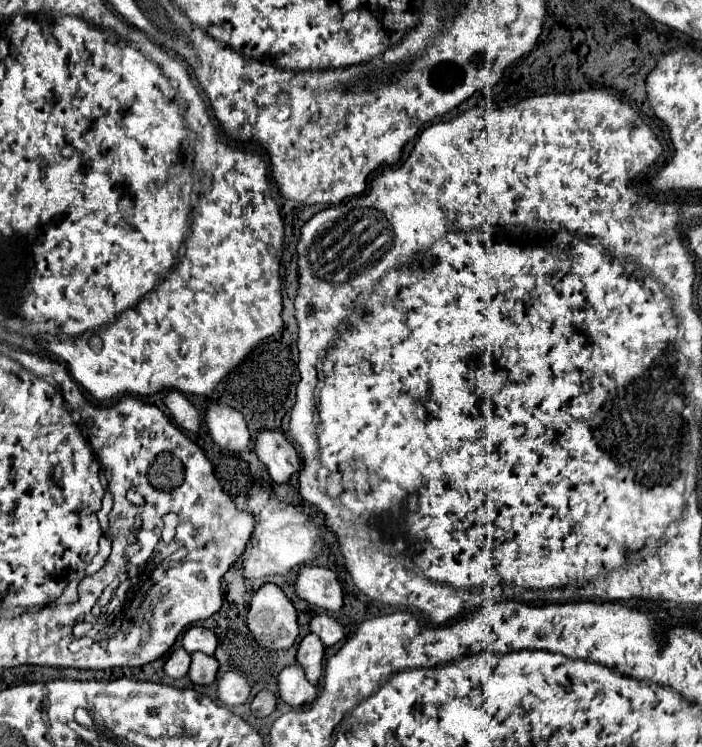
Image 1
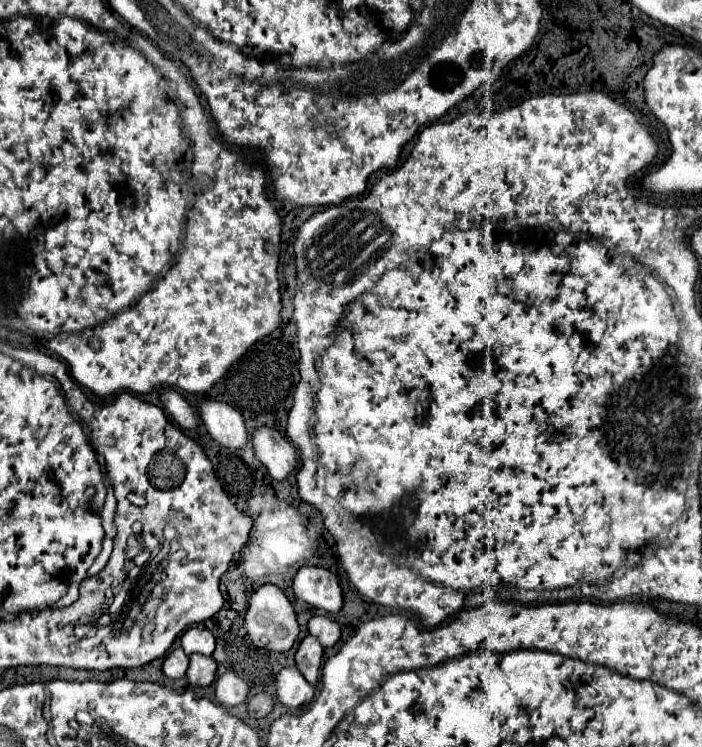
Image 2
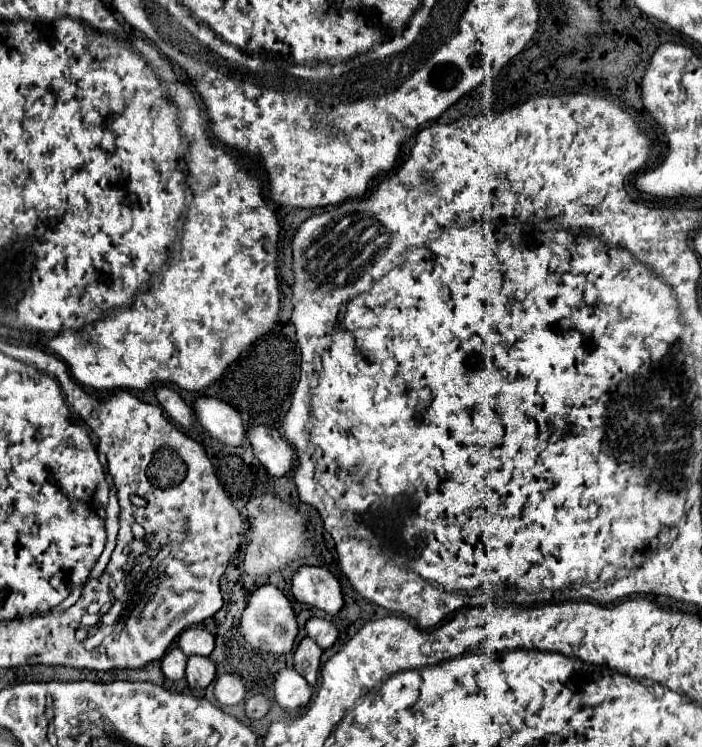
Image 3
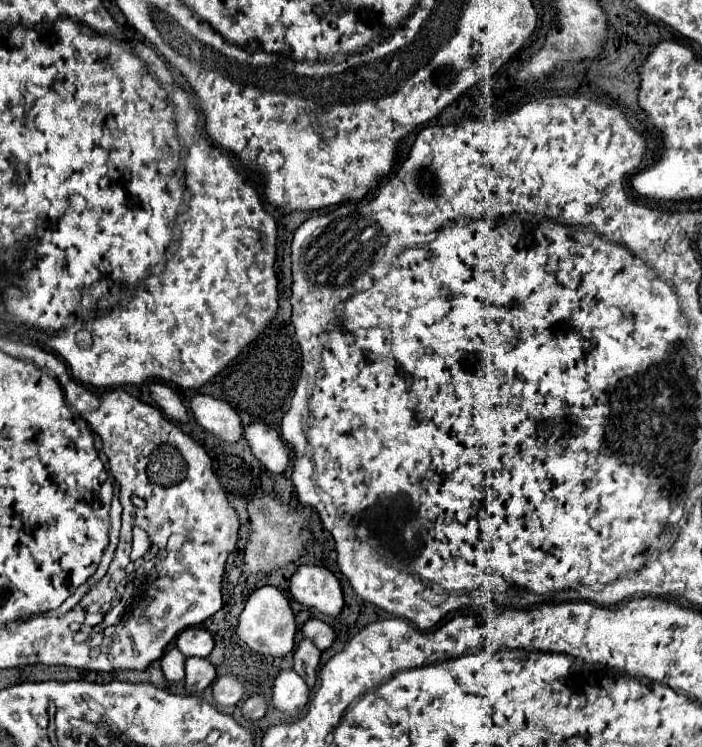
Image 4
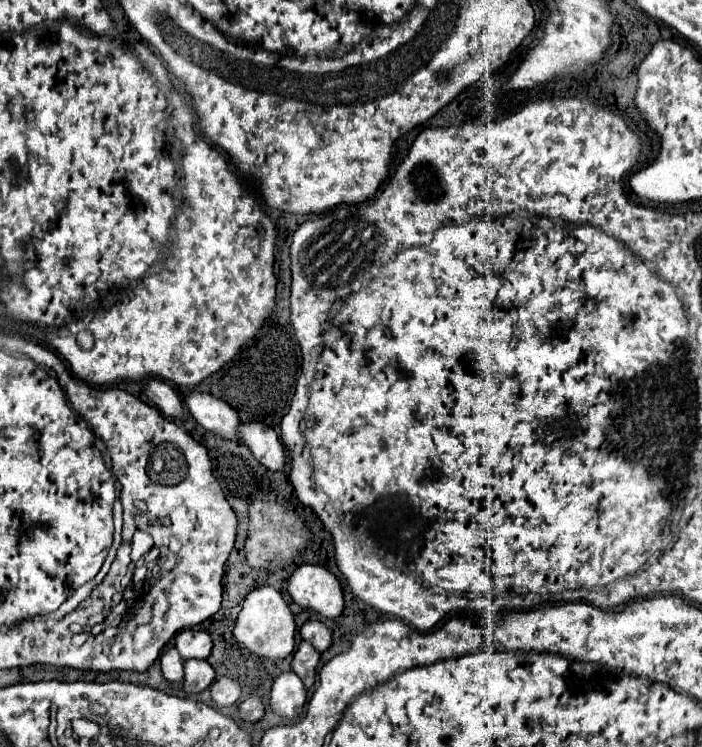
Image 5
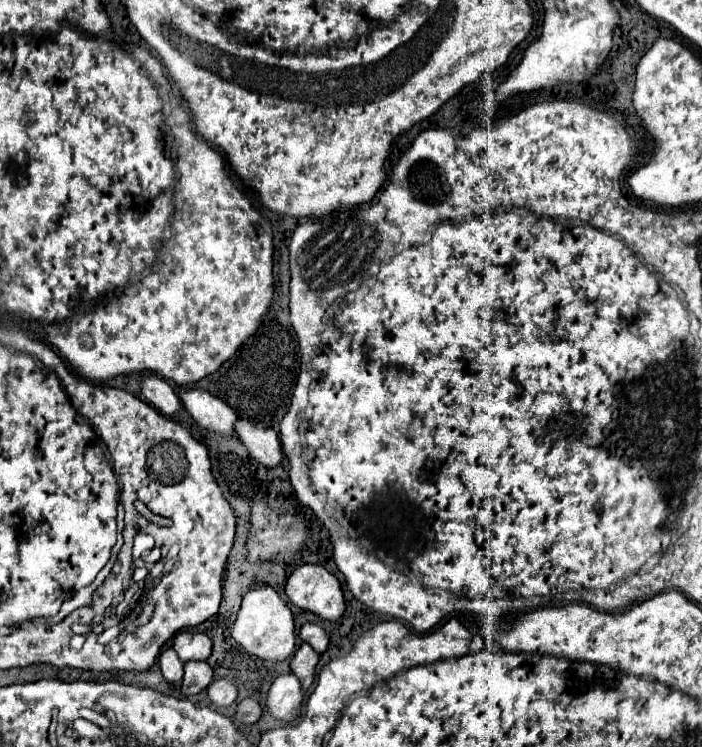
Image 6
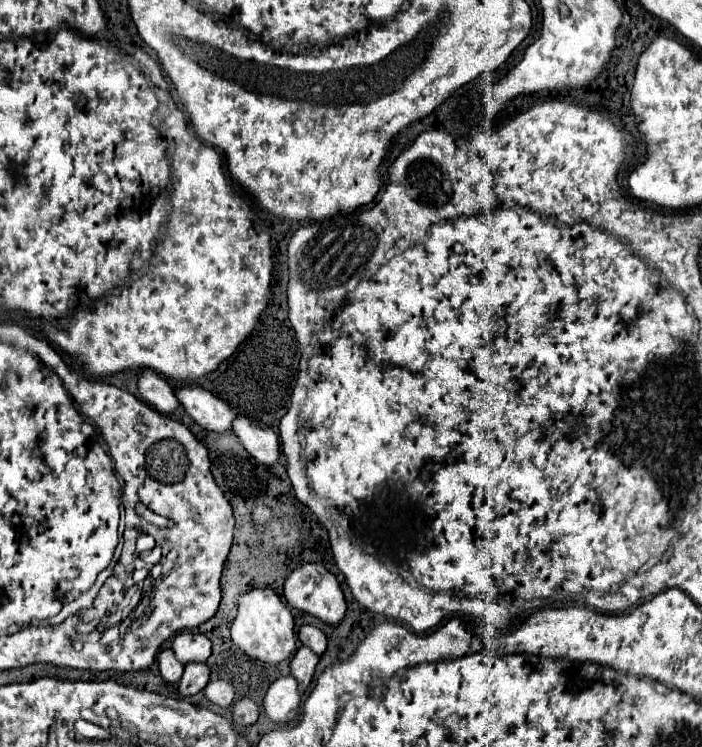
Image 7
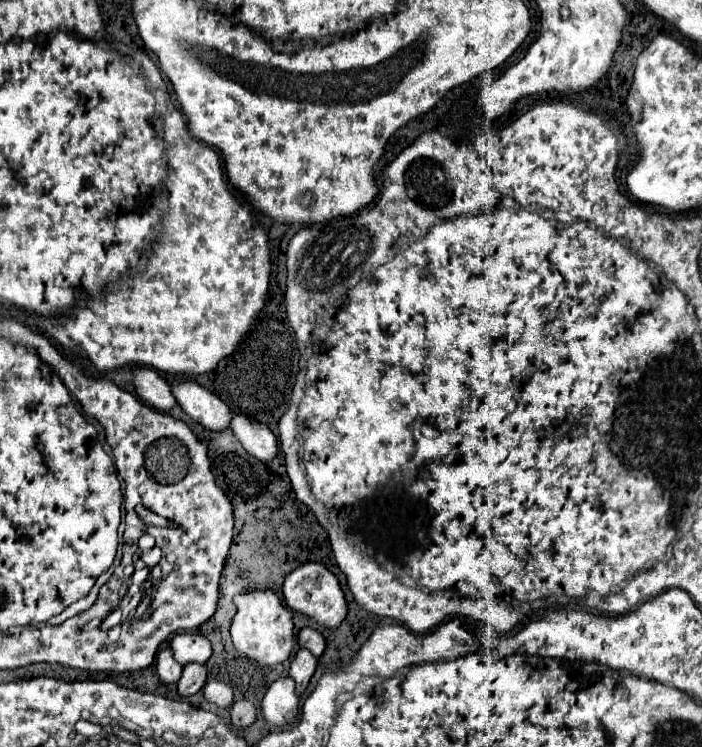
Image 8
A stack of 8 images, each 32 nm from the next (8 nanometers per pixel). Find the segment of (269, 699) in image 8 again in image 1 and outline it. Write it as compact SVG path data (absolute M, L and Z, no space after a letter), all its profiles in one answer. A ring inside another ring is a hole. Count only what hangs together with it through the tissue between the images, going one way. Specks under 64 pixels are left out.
M292 664L286 666L278 676L278 694L286 704L300 708L316 700L318 688L306 680L304 668L300 664Z

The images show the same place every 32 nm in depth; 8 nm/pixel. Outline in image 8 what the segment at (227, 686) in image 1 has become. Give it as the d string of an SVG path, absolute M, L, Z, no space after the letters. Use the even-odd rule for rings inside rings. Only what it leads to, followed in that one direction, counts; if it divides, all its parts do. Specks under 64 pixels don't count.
M210 680L204 686L204 698L220 708L228 708L234 702L234 690L228 682L218 682L218 680Z

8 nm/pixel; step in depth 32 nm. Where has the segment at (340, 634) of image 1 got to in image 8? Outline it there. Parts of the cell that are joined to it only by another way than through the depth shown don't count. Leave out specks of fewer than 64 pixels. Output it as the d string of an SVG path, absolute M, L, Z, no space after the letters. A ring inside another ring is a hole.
M306 626L306 628L302 628L298 632L298 642L300 642L302 648L308 648L310 652L314 652L314 656L320 656L324 652L324 648L326 648L324 636L318 630L310 628L310 626Z

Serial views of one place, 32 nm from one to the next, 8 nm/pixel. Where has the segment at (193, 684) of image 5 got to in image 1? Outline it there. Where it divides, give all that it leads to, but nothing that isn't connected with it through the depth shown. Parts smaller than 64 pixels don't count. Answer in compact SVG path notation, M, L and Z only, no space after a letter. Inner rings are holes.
M194 652L192 654L192 664L190 664L190 680L194 684L212 684L218 674L218 660L214 656L208 656L204 652Z

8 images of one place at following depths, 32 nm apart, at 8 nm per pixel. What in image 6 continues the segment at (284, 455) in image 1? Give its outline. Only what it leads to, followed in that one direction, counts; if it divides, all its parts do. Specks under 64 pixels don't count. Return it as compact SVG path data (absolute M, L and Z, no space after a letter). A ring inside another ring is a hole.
M238 420L236 434L240 442L248 448L248 452L266 468L276 468L282 464L284 450L282 450L282 444L274 428L262 422Z

